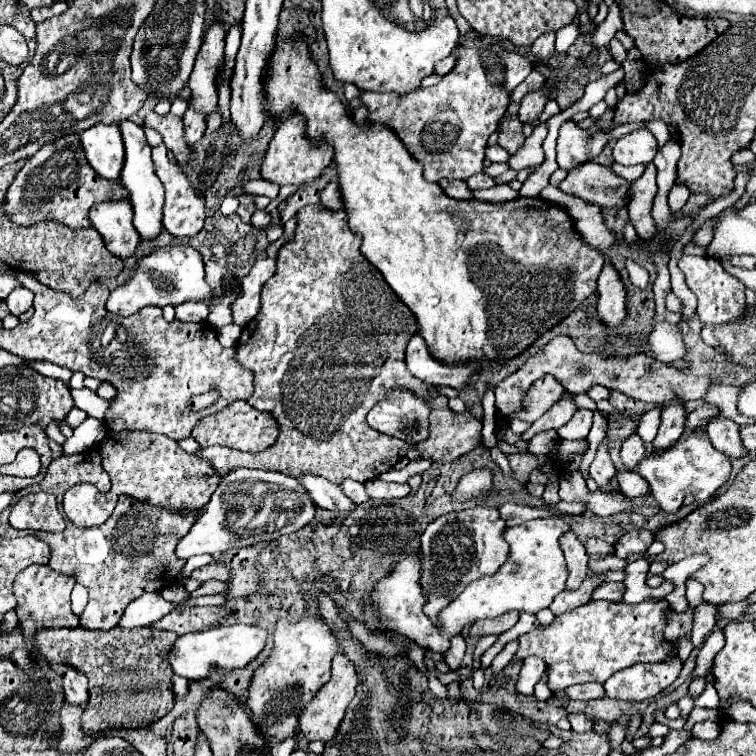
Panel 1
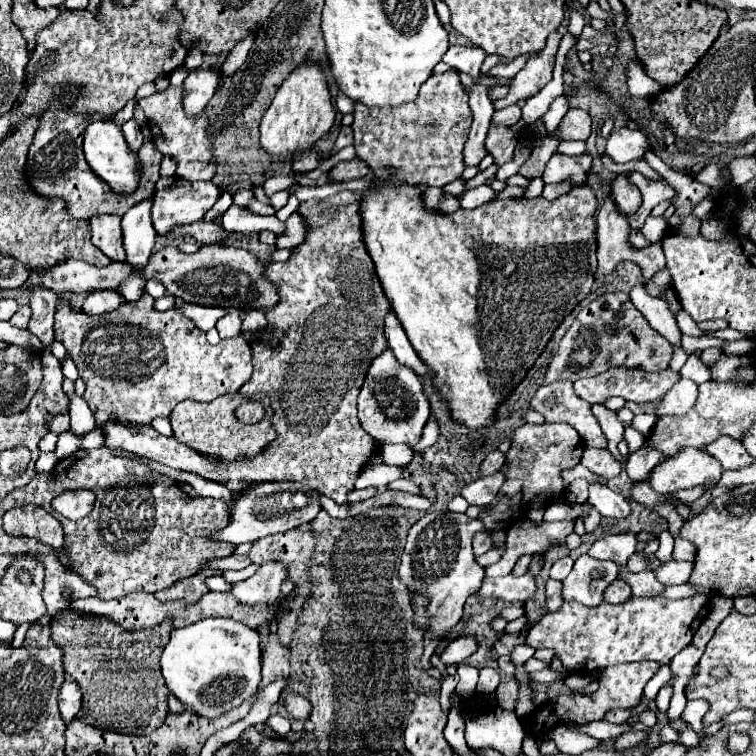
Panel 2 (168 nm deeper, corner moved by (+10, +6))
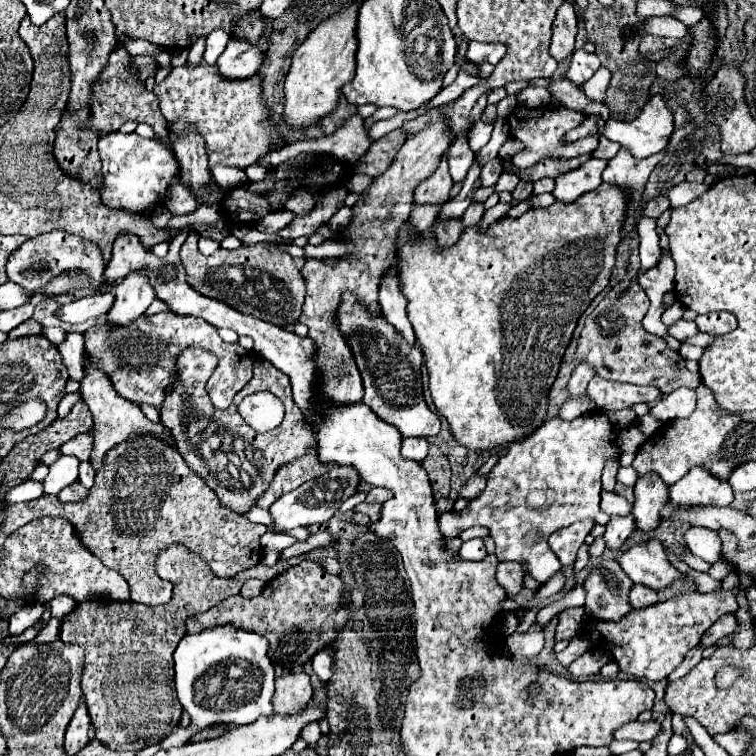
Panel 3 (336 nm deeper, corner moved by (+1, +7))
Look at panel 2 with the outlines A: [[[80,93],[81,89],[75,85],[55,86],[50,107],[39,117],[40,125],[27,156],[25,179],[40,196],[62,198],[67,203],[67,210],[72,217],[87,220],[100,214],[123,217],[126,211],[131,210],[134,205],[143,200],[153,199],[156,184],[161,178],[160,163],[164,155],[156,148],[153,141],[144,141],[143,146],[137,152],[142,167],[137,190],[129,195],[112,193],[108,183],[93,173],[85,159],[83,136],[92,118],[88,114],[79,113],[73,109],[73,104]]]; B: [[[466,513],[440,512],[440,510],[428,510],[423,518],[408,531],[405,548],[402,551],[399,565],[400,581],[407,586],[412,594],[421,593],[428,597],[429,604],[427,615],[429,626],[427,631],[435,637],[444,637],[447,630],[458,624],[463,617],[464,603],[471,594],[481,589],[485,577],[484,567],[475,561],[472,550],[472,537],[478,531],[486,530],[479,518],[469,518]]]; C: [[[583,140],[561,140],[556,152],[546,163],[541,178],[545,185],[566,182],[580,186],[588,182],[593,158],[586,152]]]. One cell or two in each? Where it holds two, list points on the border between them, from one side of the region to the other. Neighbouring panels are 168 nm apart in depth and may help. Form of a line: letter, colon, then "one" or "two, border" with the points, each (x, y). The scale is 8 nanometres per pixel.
A: one
B: one
C: two, border (555, 153), (560, 152), (564, 155), (585, 153)

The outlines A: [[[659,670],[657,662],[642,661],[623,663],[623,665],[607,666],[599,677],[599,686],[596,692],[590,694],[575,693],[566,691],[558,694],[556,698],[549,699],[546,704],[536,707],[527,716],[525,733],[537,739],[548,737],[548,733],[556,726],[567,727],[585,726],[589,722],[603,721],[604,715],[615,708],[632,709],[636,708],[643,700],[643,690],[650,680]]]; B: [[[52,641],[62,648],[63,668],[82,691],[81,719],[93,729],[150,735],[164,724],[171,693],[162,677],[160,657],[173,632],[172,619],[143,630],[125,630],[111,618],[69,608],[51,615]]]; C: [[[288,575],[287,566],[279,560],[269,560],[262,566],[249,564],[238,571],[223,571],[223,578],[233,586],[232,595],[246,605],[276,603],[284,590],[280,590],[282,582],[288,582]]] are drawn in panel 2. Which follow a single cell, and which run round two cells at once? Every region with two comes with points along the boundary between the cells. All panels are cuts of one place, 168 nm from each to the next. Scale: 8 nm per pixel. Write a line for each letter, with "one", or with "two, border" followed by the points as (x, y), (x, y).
A: one
B: one
C: two, border (259, 566), (252, 575), (232, 585)

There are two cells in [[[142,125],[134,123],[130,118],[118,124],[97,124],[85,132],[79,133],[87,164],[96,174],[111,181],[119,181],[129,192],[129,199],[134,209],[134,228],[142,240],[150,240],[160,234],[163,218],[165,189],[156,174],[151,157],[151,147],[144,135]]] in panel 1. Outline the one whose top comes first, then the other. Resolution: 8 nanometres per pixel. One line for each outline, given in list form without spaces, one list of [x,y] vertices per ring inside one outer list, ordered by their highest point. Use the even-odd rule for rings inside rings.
[[[130,118],[118,122],[118,128],[122,133],[124,144],[123,168],[117,181],[129,192],[129,199],[134,209],[134,228],[140,234],[142,240],[150,240],[160,234],[163,218],[163,205],[165,201],[165,189],[156,174],[151,157],[151,147],[144,135],[142,125],[134,123]]]
[[[97,124],[79,133],[87,164],[96,174],[117,181],[123,168],[124,144],[122,133],[116,124]]]

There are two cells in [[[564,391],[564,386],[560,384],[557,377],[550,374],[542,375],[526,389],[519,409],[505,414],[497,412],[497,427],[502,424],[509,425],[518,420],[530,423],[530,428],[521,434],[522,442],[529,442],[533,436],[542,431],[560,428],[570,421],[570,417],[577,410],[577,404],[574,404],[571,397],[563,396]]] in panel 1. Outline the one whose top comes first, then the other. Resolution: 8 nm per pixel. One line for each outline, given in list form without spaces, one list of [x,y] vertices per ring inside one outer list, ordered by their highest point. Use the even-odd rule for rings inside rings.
[[[550,374],[542,375],[526,389],[519,409],[505,414],[497,412],[497,427],[518,420],[532,425],[562,398],[564,391],[564,386],[560,384],[557,377]]]
[[[564,397],[558,400],[552,407],[550,407],[536,422],[533,422],[530,428],[523,432],[521,441],[529,442],[536,434],[558,429],[570,421],[570,417],[576,412],[577,404],[571,400],[571,397]]]

